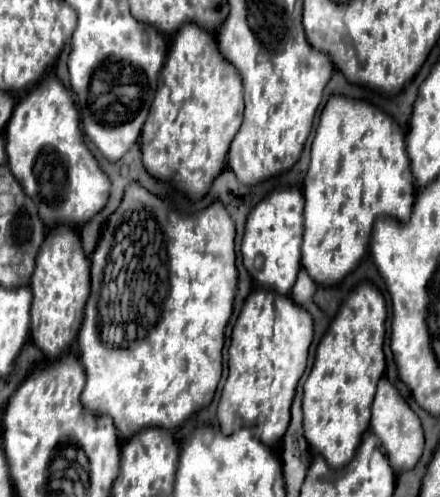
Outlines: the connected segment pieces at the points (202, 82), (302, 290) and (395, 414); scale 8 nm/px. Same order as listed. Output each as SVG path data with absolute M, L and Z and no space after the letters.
M185 23L171 39L167 61L159 75L157 93L141 133L143 163L155 179L167 179L189 197L203 197L211 181L221 173L227 163L229 145L241 125L243 113L243 79L233 63L223 59L217 49L215 37L195 23Z
M301 267L299 273L297 273L297 281L295 281L293 289L291 289L291 299L293 299L297 305L303 305L305 301L313 299L315 291L317 291L317 283L315 283L315 281L309 277L309 273Z
M383 375L377 385L377 395L371 407L371 431L381 439L381 445L387 451L387 457L393 465L395 473L403 469L413 469L423 453L423 427L415 411L407 405L405 397L397 391L397 387Z

